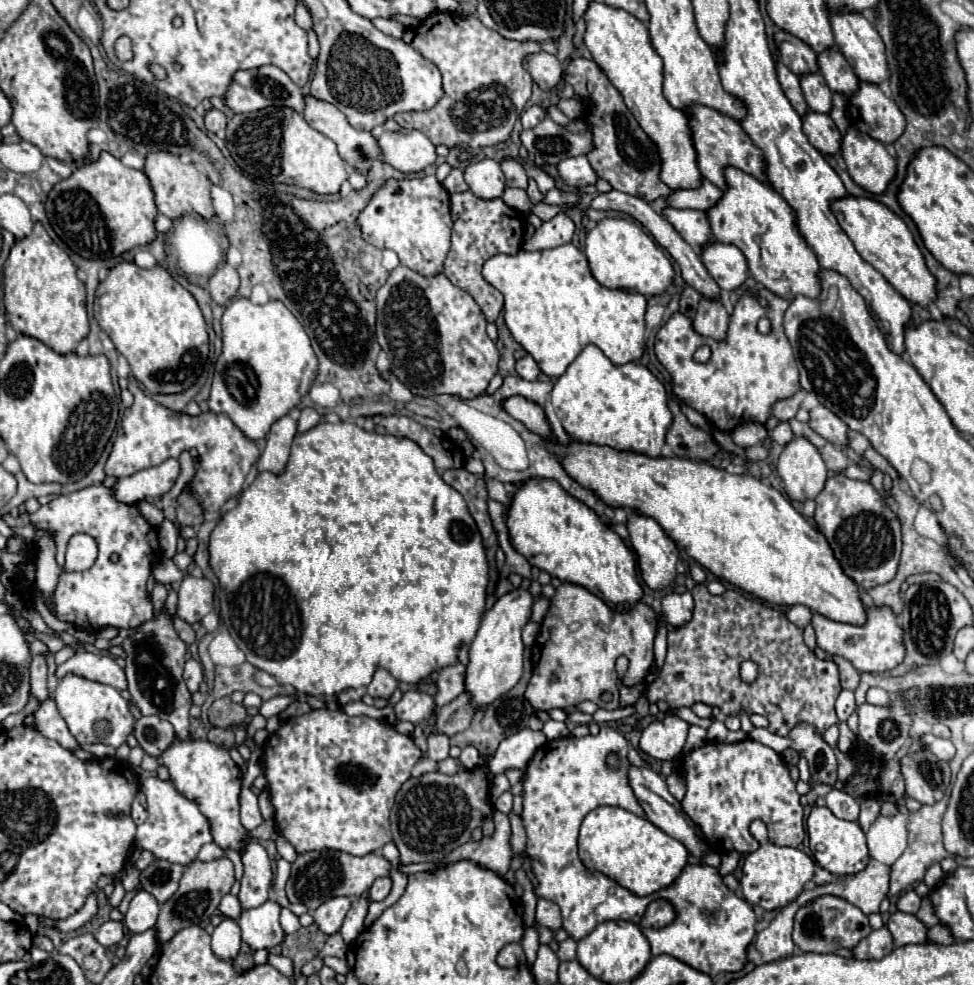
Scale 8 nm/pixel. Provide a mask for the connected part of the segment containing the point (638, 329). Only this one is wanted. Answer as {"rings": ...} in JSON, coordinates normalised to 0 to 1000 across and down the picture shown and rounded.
{"rings":[[[577,248],[573,252],[565,254],[534,254],[528,260],[505,260],[499,264],[495,272],[495,280],[517,298],[517,325],[522,335],[526,337],[526,343],[550,365],[556,380],[565,384],[573,384],[581,378],[581,374],[587,370],[587,365],[598,357],[600,351],[610,349],[614,351],[630,372],[639,372],[645,368],[657,365],[661,357],[661,343],[663,343],[663,303],[655,296],[643,296],[643,294],[628,294],[622,290],[616,290],[610,280],[606,278],[604,264],[598,254],[593,254],[589,248]]]}

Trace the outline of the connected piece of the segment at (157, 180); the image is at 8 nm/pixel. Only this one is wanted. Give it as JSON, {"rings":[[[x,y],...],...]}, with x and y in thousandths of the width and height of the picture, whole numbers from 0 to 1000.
{"rings":[[[154,154],[150,158],[148,177],[154,183],[162,213],[166,217],[170,217],[172,221],[183,221],[183,219],[195,217],[195,215],[201,215],[211,223],[216,223],[220,219],[218,201],[216,201],[216,187],[218,185],[199,166],[189,166],[185,162],[185,158],[179,158],[177,154]]]}

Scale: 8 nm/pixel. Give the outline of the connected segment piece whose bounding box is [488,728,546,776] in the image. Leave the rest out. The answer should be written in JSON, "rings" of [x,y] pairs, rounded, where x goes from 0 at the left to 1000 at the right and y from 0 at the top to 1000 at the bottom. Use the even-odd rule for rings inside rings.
{"rings":[[[542,739],[517,749],[507,768],[501,772],[503,786],[511,788],[524,780],[538,780],[556,755],[561,755],[561,747]]]}

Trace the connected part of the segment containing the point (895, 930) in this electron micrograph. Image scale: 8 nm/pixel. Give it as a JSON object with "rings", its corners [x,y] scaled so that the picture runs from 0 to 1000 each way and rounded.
{"rings":[[[918,926],[914,930],[910,942],[914,944],[920,960],[951,956],[951,940],[938,928]]]}

